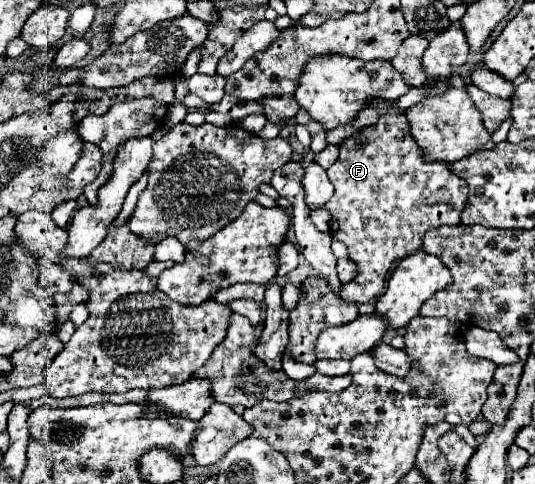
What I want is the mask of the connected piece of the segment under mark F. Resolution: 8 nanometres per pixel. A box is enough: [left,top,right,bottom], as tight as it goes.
[324,98,468,302]

